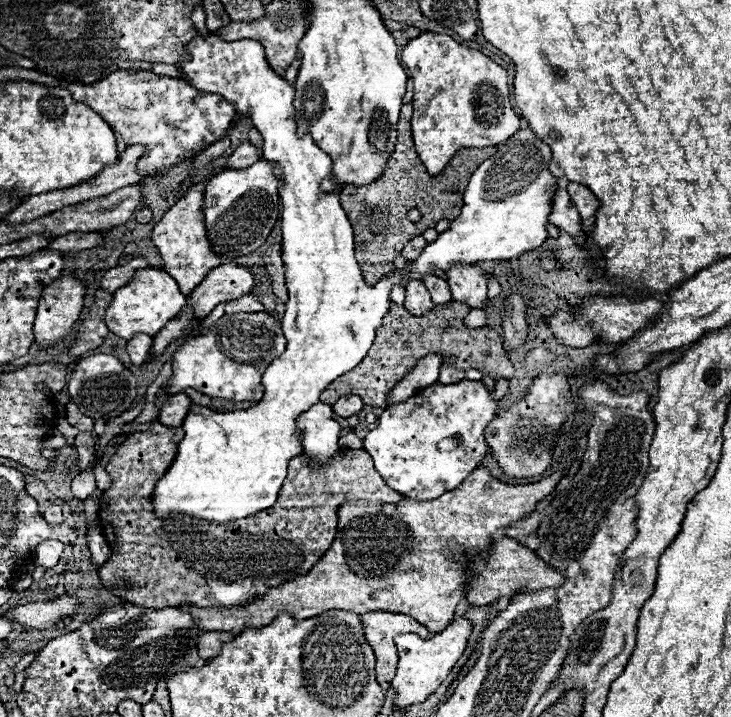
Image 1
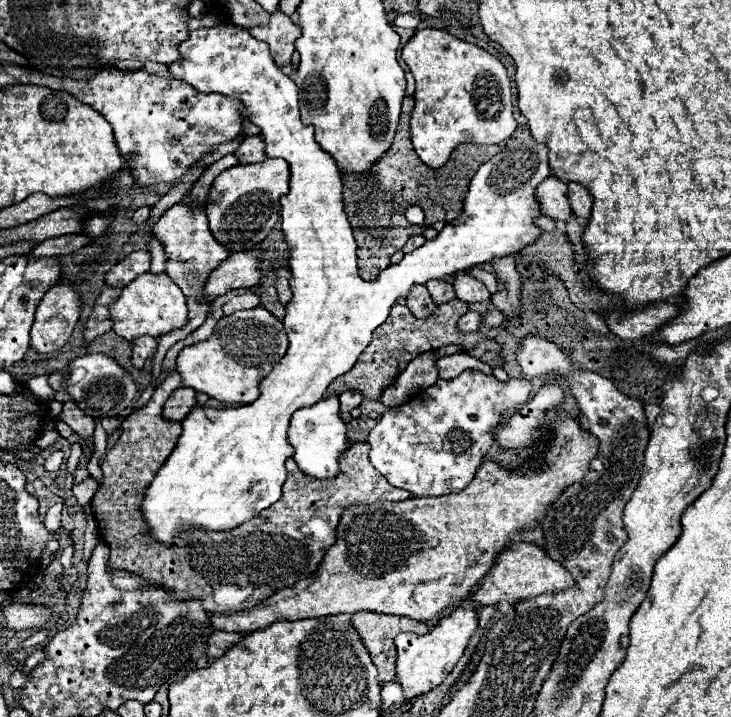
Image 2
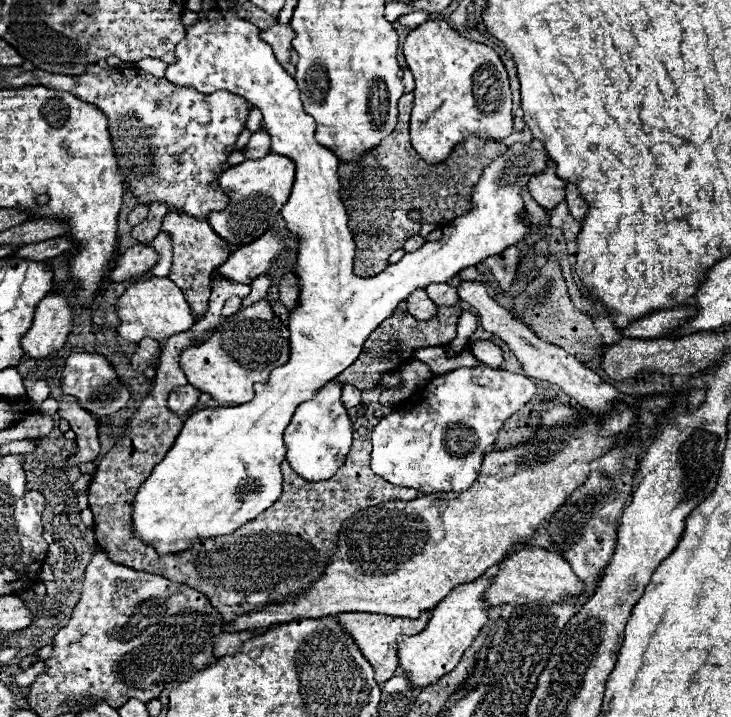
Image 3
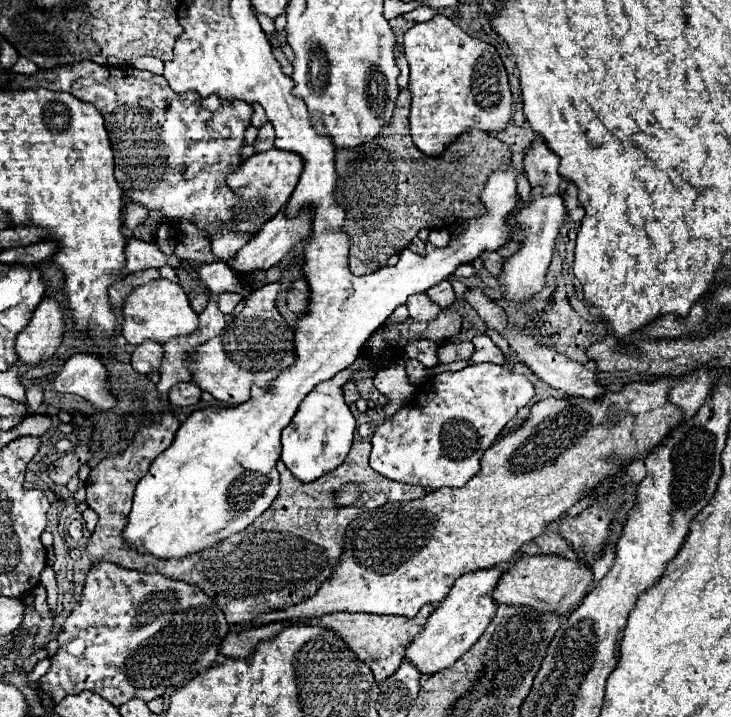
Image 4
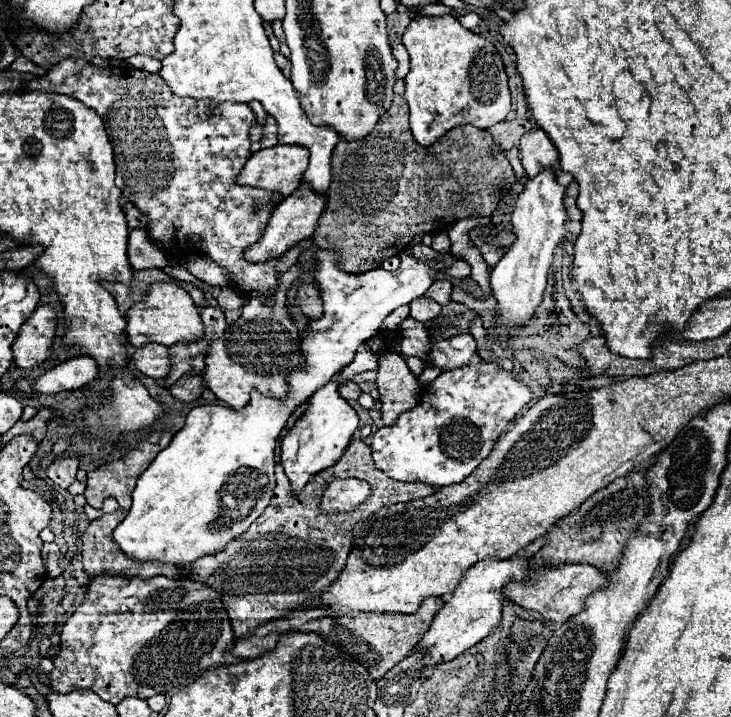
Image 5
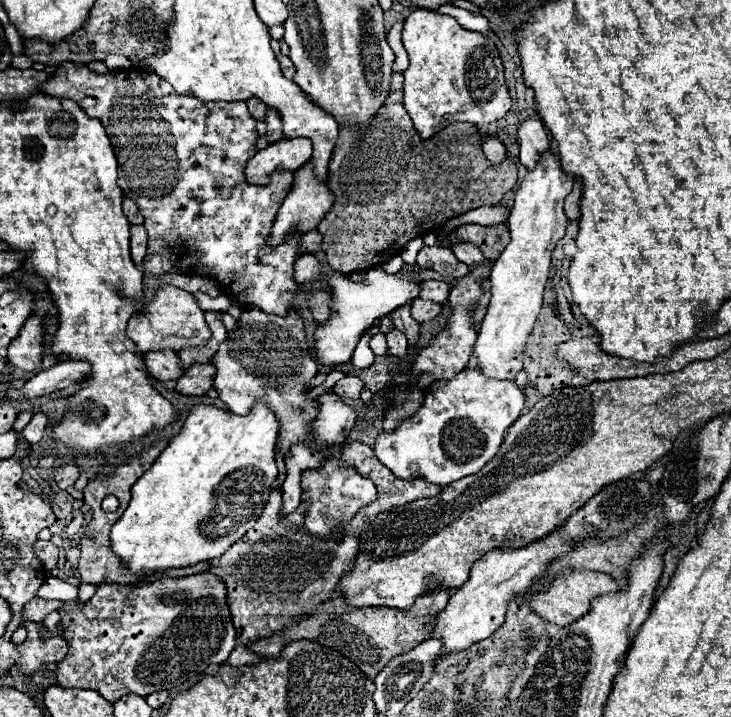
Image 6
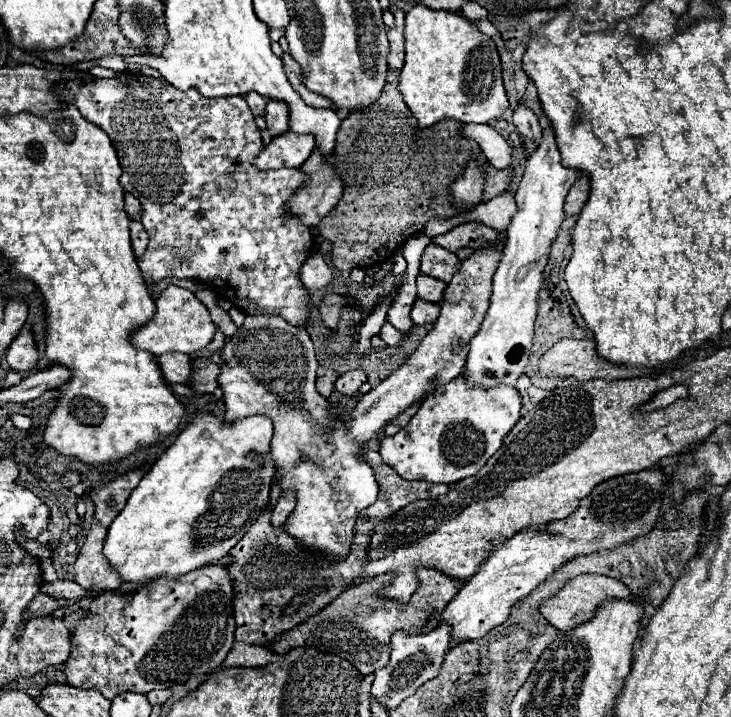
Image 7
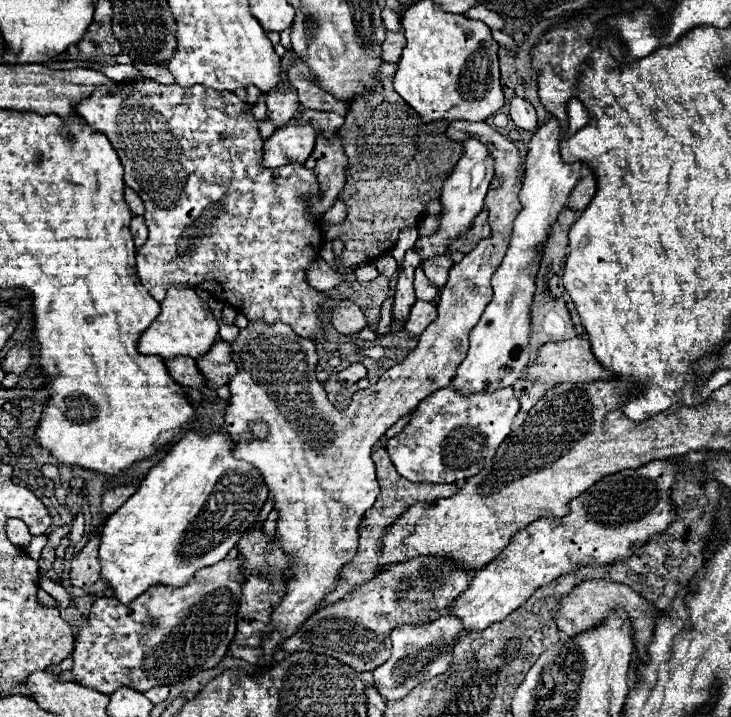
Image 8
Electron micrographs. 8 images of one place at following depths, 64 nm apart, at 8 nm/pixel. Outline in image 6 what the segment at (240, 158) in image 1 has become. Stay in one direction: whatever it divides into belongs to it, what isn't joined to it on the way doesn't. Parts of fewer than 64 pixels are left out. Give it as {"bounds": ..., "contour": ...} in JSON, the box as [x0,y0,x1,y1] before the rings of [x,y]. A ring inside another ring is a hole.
{"bounds":[266,108,282,144],"contour":[[[272,108],[266,110],[266,124],[268,124],[268,132],[266,132],[268,142],[272,144],[272,140],[280,140],[282,138],[282,118],[276,110]]]}

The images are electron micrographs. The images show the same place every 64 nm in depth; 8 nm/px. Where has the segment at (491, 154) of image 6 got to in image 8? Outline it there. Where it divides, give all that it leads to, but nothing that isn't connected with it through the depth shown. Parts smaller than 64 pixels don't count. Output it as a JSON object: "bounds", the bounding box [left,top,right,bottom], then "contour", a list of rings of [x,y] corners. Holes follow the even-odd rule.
{"bounds":[226,120,524,666],"contour":[[[452,120],[448,122],[448,138],[450,140],[466,140],[468,136],[476,136],[480,142],[486,142],[492,156],[496,158],[496,180],[500,186],[490,188],[484,206],[488,208],[488,222],[492,226],[492,236],[484,238],[476,244],[472,252],[468,252],[458,264],[454,264],[448,272],[448,282],[440,292],[438,302],[438,318],[424,330],[424,334],[418,340],[416,350],[412,350],[402,364],[396,364],[382,372],[380,380],[372,384],[366,390],[358,390],[346,410],[336,410],[328,398],[320,382],[316,380],[316,346],[302,336],[296,336],[292,328],[286,324],[248,324],[244,330],[240,330],[240,336],[232,342],[232,358],[238,366],[238,374],[230,378],[230,406],[226,412],[226,430],[232,440],[236,440],[232,454],[238,460],[250,462],[254,468],[260,470],[264,484],[268,488],[268,494],[274,498],[274,510],[278,512],[276,522],[276,540],[284,554],[290,558],[288,570],[292,576],[284,582],[286,592],[282,596],[282,602],[276,606],[276,610],[270,616],[272,632],[268,632],[262,638],[262,658],[260,666],[274,664],[272,656],[280,648],[284,640],[288,640],[294,632],[298,632],[300,624],[308,620],[316,610],[324,596],[328,596],[338,582],[340,568],[344,568],[358,552],[358,524],[364,518],[364,512],[370,510],[380,494],[380,486],[374,476],[374,462],[370,458],[372,446],[386,434],[386,430],[398,422],[402,416],[410,414],[420,400],[434,394],[440,388],[446,388],[452,380],[452,372],[456,372],[456,364],[466,356],[468,350],[468,336],[472,328],[478,324],[484,308],[492,300],[492,286],[490,278],[498,270],[510,238],[512,238],[512,224],[522,210],[520,204],[520,188],[524,178],[524,164],[520,158],[518,148],[514,142],[504,138],[500,132],[496,132],[486,122],[466,122],[466,120]],[[252,422],[264,422],[268,424],[266,438],[258,440],[250,424]]]}

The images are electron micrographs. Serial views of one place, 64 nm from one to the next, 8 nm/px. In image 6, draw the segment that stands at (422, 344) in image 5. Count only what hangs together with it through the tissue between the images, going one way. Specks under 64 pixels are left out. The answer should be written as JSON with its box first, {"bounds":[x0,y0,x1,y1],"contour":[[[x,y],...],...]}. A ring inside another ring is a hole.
{"bounds":[390,300,420,346],"contour":[[[408,300],[404,306],[396,308],[390,314],[390,318],[394,322],[394,328],[408,336],[408,346],[412,346],[418,340],[418,328],[420,328],[420,324],[410,316],[410,304],[412,304],[412,300]]]}

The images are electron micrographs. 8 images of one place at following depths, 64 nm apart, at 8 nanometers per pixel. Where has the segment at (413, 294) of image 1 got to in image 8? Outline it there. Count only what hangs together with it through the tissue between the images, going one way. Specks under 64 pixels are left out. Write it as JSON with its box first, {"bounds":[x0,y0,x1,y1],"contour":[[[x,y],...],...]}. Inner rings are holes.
{"bounds":[404,300,438,338],"contour":[[[416,300],[416,304],[410,310],[410,316],[404,324],[404,330],[408,332],[408,336],[418,338],[428,328],[428,324],[436,320],[436,316],[438,316],[436,306],[432,306],[430,302],[424,302],[424,300]]]}

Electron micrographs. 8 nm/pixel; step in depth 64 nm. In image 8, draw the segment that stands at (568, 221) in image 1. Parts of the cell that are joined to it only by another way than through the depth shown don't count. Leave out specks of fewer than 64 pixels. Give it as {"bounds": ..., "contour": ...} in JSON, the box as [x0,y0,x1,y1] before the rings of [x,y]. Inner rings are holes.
{"bounds":[510,94,536,132],"contour":[[[514,94],[510,98],[510,120],[520,130],[528,130],[528,132],[536,130],[536,110],[526,98],[522,98],[518,94]]]}

